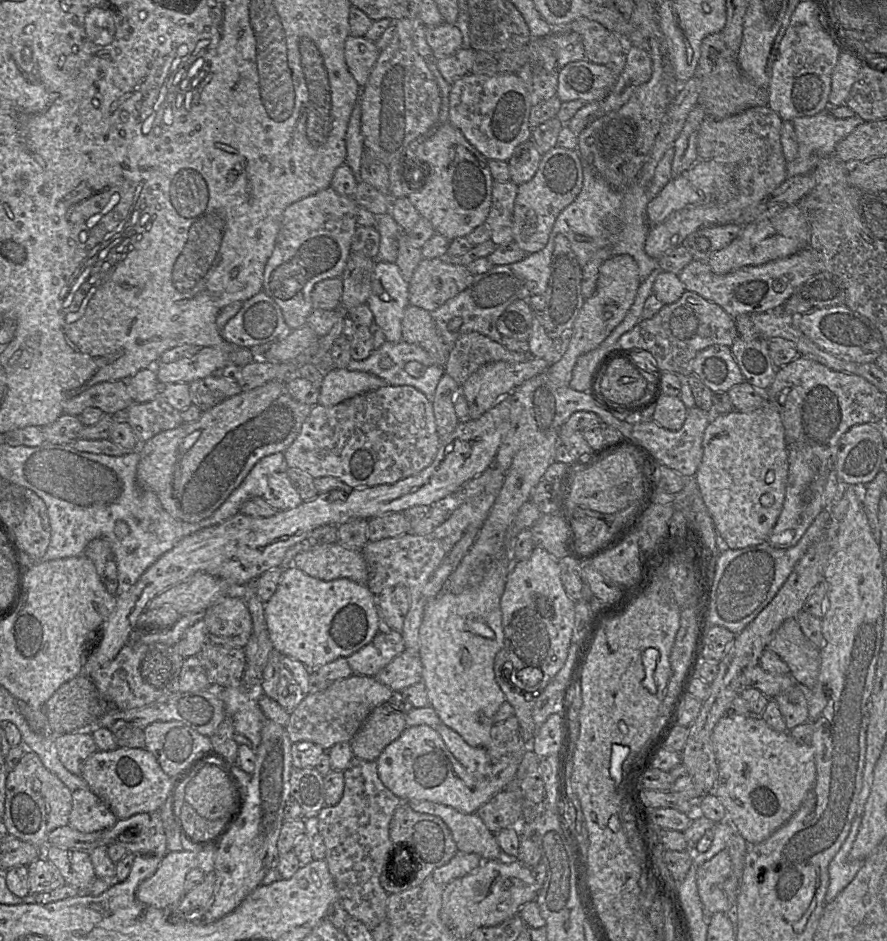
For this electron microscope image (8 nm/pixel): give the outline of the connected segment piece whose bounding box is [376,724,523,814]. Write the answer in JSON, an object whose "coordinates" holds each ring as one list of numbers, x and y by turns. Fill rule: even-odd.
{"coordinates":[[423,724,407,726,396,740,385,747,376,763,380,780,402,802,431,801,470,814,477,813,482,805,506,788,514,779,522,757,491,759,485,773,469,773,449,751,437,730]]}

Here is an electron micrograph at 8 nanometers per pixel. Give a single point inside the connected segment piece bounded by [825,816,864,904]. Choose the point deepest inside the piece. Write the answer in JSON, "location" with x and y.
{"location":[841,870]}

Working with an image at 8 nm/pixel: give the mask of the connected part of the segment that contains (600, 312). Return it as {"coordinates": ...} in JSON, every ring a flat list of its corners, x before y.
{"coordinates":[[628,254,612,255,599,268,595,292,586,298,570,331,566,351,556,363,549,365,546,375,557,387,569,386,579,356,598,347,621,323,631,307,640,286,638,266]]}

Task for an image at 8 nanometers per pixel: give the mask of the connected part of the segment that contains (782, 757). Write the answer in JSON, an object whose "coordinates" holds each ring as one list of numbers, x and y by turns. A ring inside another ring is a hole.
{"coordinates":[[725,715,715,725,712,733,712,742,719,767,719,779,714,784,714,793,727,809,727,819,740,832,749,844,760,843,769,838,777,829,784,825,800,808,810,790,812,790,817,777,815,751,809,744,802,744,795,740,788,731,774,730,761,716]]}

